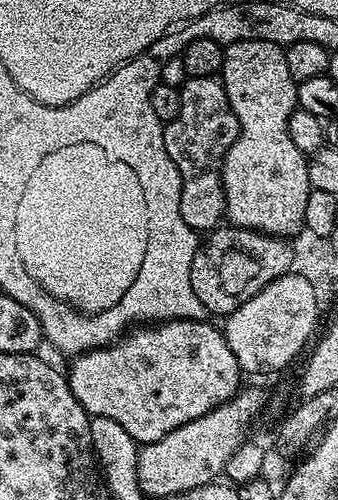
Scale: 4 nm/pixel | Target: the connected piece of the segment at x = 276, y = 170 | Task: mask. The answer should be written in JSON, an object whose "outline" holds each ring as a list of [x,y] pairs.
{"outline":[[[240,40],[234,44],[224,45],[225,57],[219,73],[219,79],[229,99],[231,110],[237,116],[238,133],[236,140],[224,149],[225,163],[221,166],[221,185],[225,191],[225,216],[228,223],[236,228],[250,228],[252,231],[264,232],[269,236],[293,238],[305,227],[303,210],[307,207],[307,194],[309,193],[309,175],[307,174],[307,158],[299,150],[295,150],[295,142],[291,142],[291,134],[287,134],[287,122],[291,118],[293,109],[297,107],[297,81],[291,78],[291,70],[287,70],[285,48],[280,44],[263,42],[262,40]]]}

